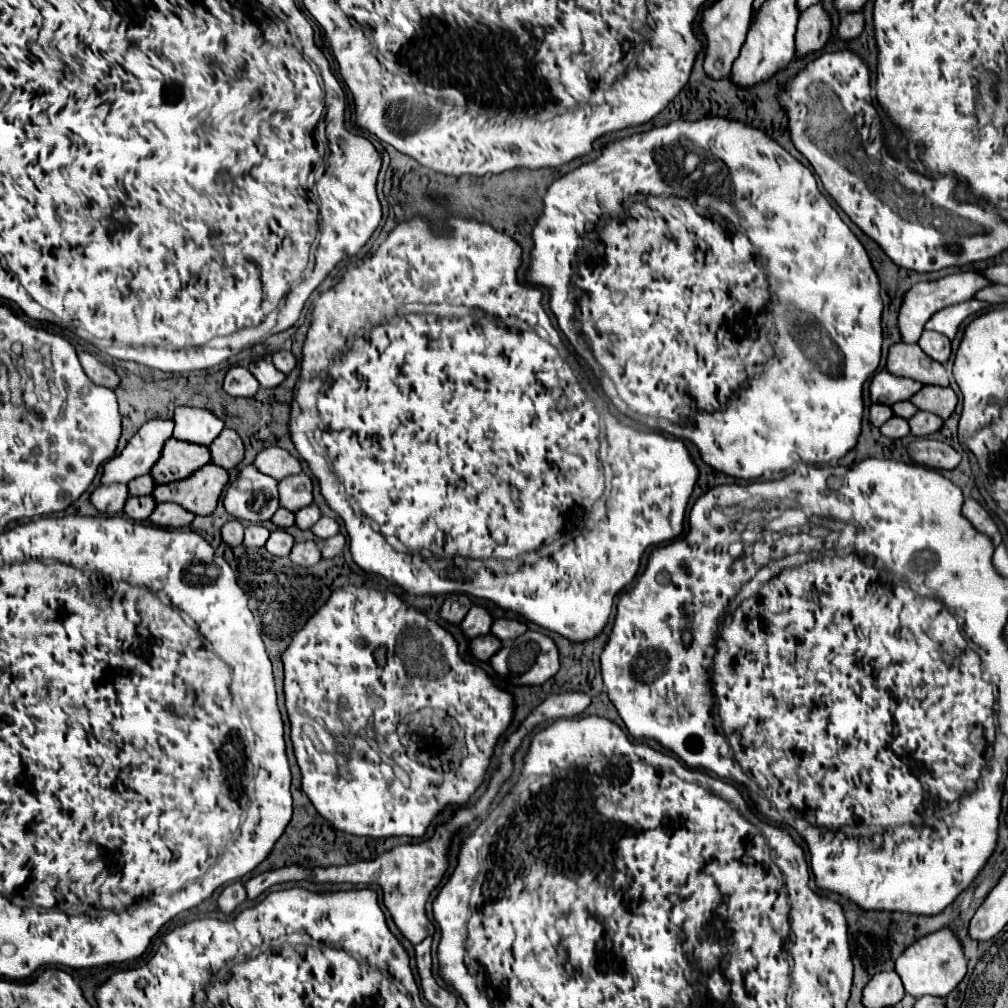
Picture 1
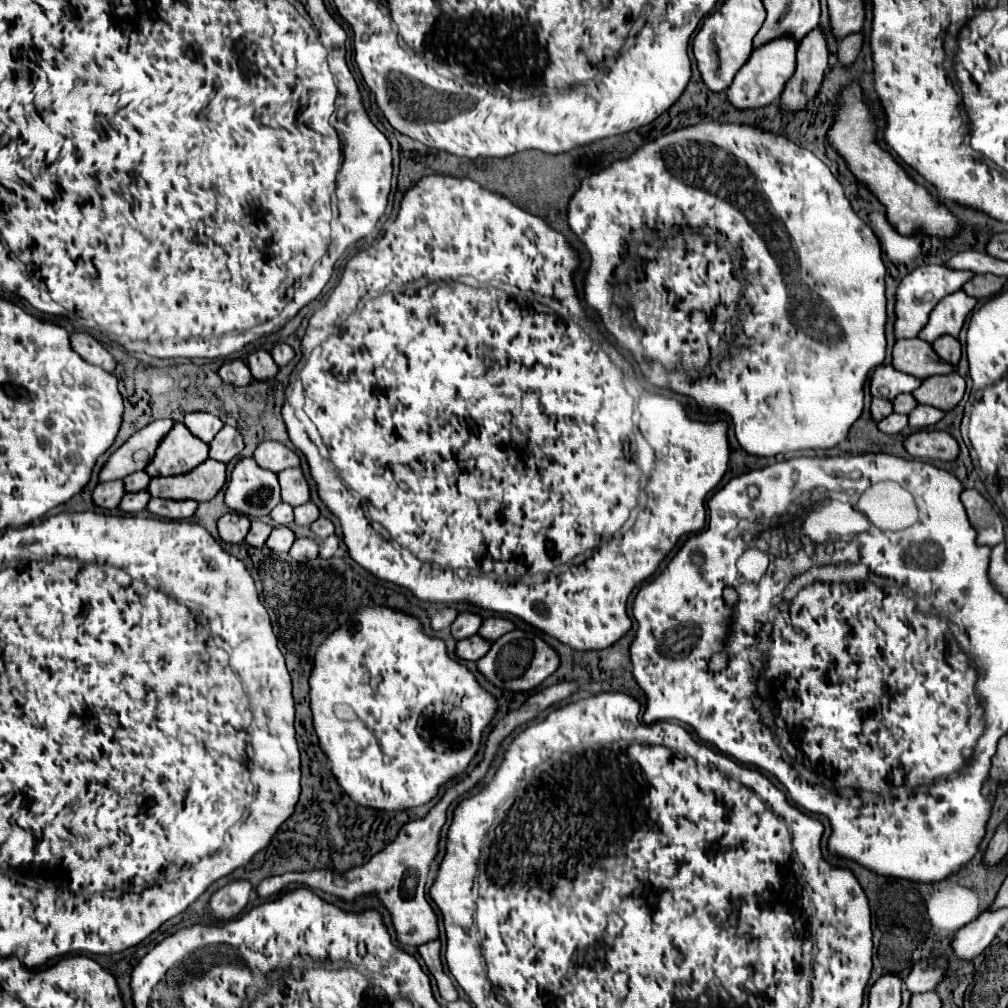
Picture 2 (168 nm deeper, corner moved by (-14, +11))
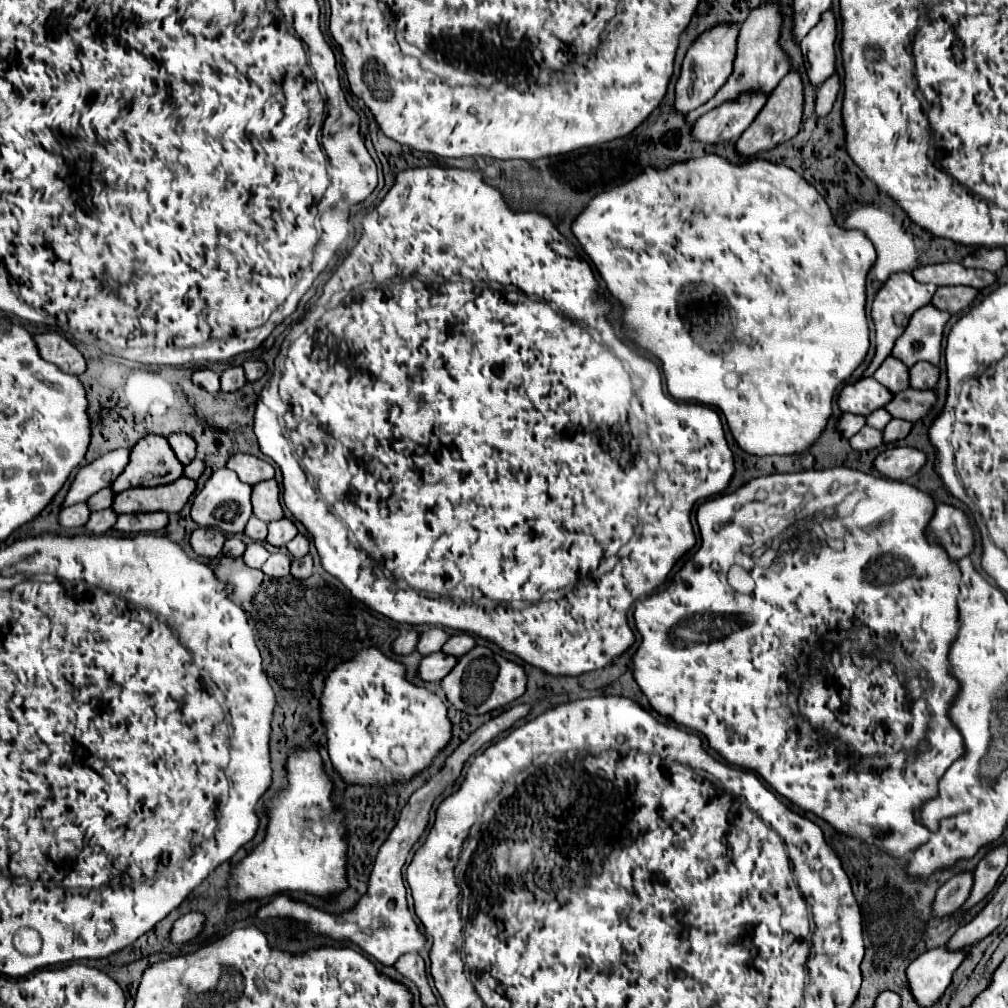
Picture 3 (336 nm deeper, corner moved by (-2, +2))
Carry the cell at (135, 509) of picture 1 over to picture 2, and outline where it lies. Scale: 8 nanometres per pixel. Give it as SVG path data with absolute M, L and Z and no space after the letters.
M146 490L142 492L130 492L122 498L122 504L120 504L120 510L122 512L130 512L130 514L136 514L136 512L142 512L146 510L150 502L150 494Z

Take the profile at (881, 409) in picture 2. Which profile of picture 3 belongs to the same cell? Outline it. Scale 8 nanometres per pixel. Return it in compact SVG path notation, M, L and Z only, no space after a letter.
M842 413L842 415L838 417L838 425L836 425L836 429L840 431L842 437L850 439L850 437L856 435L864 425L866 425L866 417L862 417L862 415L848 415L848 413Z

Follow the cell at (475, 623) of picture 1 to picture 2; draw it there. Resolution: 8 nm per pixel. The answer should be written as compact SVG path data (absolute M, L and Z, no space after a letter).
M466 610L466 612L460 612L458 618L454 620L454 624L452 624L452 634L454 634L458 640L462 640L462 638L468 638L468 636L478 634L480 626L482 626L482 616L476 614L476 612Z

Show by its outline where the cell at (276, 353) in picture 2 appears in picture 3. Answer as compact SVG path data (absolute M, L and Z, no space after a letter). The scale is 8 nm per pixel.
M246 361L244 365L244 373L246 373L246 381L258 381L264 373L266 373L266 365L262 361Z

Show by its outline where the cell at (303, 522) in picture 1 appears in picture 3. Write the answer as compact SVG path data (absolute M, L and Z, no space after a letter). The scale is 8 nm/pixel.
M278 519L278 521L272 521L268 525L268 537L266 541L274 547L284 547L292 537L296 537L298 531L296 531L296 525L290 521L290 519Z

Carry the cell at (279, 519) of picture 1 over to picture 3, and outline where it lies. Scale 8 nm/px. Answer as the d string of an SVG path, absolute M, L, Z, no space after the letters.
M252 517L252 519L246 523L244 535L250 537L252 541L264 541L264 539L266 539L266 529L268 529L268 525L266 525L264 521L258 521L256 517Z

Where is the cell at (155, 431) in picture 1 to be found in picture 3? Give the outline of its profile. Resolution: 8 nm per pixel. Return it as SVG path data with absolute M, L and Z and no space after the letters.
M116 449L116 451L110 451L110 453L94 459L88 465L80 467L80 471L76 473L74 481L70 483L70 489L60 507L84 503L90 495L108 487L110 481L114 481L114 477L118 477L118 473L122 473L122 469L126 467L128 453L130 453L130 449Z

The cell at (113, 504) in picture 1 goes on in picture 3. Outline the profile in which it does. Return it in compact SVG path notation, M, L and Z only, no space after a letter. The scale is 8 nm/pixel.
M78 503L74 507L66 507L60 511L58 515L58 523L62 527L82 527L90 517L90 509L86 507L86 503Z

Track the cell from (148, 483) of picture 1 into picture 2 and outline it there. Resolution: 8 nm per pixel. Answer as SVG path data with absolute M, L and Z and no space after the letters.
M142 470L142 472L134 472L130 476L124 478L124 486L126 486L126 492L140 492L140 490L146 490L150 484L150 476Z

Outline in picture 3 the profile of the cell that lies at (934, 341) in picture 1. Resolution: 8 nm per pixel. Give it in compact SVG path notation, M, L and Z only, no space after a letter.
M918 363L910 369L912 389L934 389L936 383L938 383L938 367L930 363Z

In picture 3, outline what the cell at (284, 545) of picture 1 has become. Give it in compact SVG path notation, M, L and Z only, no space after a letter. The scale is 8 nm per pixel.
M248 541L242 559L244 559L244 563L246 563L248 567L260 569L260 567L264 565L264 561L268 559L268 555L270 555L270 553L266 551L264 545L260 545L260 543L256 543L256 541Z

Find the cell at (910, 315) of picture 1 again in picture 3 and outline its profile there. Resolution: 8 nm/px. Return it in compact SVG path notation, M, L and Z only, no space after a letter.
M894 273L888 277L888 281L876 291L874 299L872 299L872 309L870 309L870 315L872 315L872 321L874 321L874 327L876 327L876 355L874 359L870 361L868 369L864 371L862 379L864 377L870 377L878 367L880 363L890 355L898 335L902 333L902 329L906 329L906 321L908 317L918 311L920 307L924 307L926 303L930 303L930 297L936 293L936 285L922 285L922 283L916 283L910 273Z

